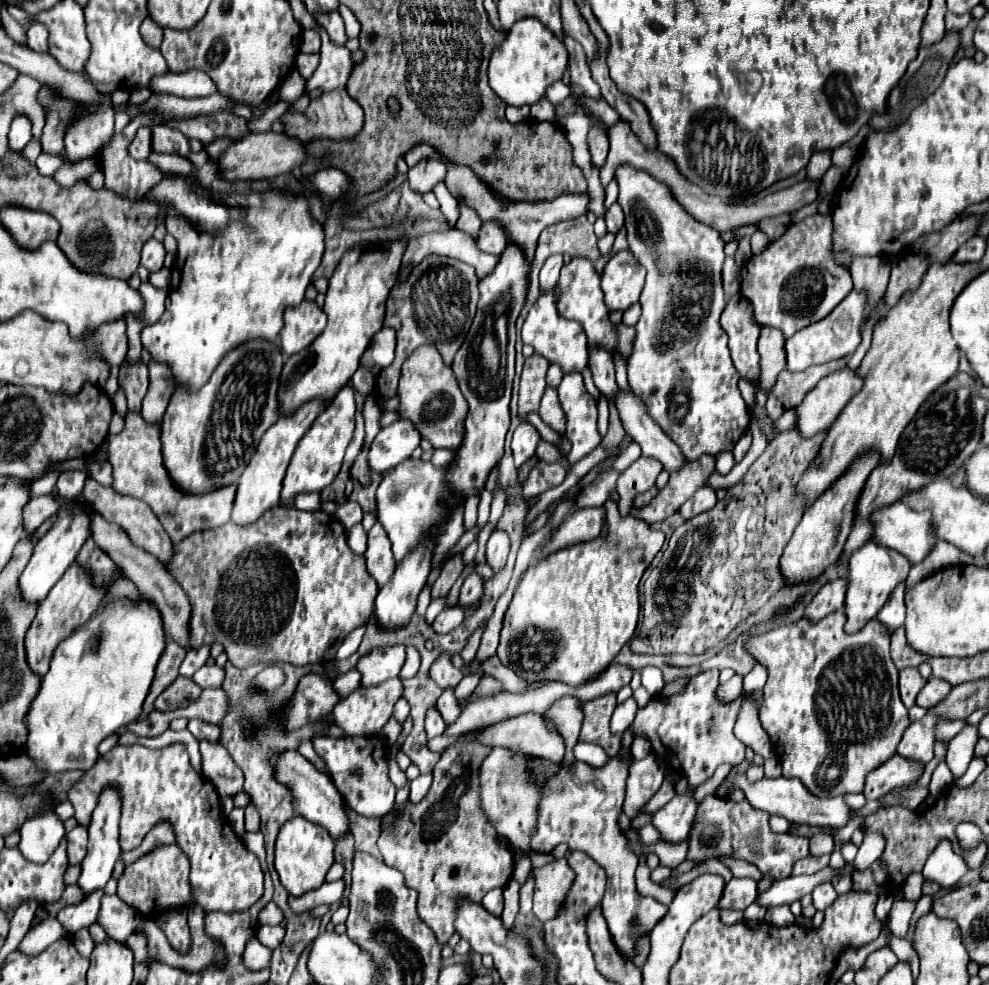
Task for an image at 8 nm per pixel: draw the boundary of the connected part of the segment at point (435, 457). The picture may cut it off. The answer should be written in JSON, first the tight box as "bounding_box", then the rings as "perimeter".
{"bounding_box":[396,346,468,468],"perimeter":[[[420,346],[410,354],[410,358],[402,366],[402,376],[398,382],[398,408],[396,412],[400,418],[406,418],[414,424],[422,438],[430,440],[434,448],[448,448],[448,450],[434,450],[430,462],[434,468],[440,468],[442,460],[452,460],[454,450],[460,446],[464,438],[464,420],[468,414],[466,400],[458,388],[458,382],[452,374],[452,368],[442,362],[442,356],[434,346]]]}

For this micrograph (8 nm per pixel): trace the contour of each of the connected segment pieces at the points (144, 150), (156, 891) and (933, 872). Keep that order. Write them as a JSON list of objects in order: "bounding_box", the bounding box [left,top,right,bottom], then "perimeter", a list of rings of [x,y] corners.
[{"bounding_box":[128,127,152,160],"perimeter":[[[140,127],[128,148],[128,154],[130,154],[134,160],[146,160],[148,154],[152,151],[151,138],[151,128]]]},{"bounding_box":[118,846,192,918],"perimeter":[[[178,846],[156,848],[152,854],[140,858],[138,862],[130,864],[124,870],[124,874],[118,880],[118,898],[122,898],[122,902],[126,902],[130,908],[138,910],[142,916],[152,916],[152,918],[168,910],[186,908],[188,904],[192,904],[188,870],[190,870],[190,862]]]},{"bounding_box":[922,842,966,888],"perimeter":[[[940,842],[940,846],[936,846],[936,850],[930,854],[922,876],[928,880],[938,882],[942,888],[952,886],[954,882],[958,882],[960,876],[964,876],[966,864],[962,860],[962,854],[956,854],[952,850],[950,842]]]}]

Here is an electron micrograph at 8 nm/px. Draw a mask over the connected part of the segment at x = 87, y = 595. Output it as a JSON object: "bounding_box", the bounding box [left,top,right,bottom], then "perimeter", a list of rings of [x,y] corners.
{"bounding_box":[26,562,106,676],"perimeter":[[[74,562],[74,566],[70,566],[70,570],[66,570],[66,574],[58,580],[58,586],[54,586],[54,590],[50,590],[50,594],[40,602],[38,614],[26,634],[26,656],[28,656],[28,664],[34,670],[34,674],[38,674],[38,676],[46,674],[52,652],[58,646],[58,642],[62,642],[62,638],[66,638],[66,634],[70,634],[70,630],[74,630],[74,626],[92,618],[92,614],[98,610],[104,594],[106,594],[106,590],[104,588],[98,590],[92,584],[90,574],[76,562]]]}

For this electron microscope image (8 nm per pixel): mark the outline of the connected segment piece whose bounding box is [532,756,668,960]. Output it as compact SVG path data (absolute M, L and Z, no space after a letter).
M616 756L610 758L604 768L592 768L584 762L576 762L572 768L560 764L560 772L546 784L546 798L542 798L538 830L534 832L532 846L536 852L550 854L558 844L566 842L570 850L586 852L606 870L608 882L602 912L614 946L626 960L634 960L638 956L638 940L652 932L652 928L666 916L668 906L656 902L654 898L644 898L636 890L634 872L638 856L628 850L626 836L618 826L626 792L626 768L628 764L620 762Z

